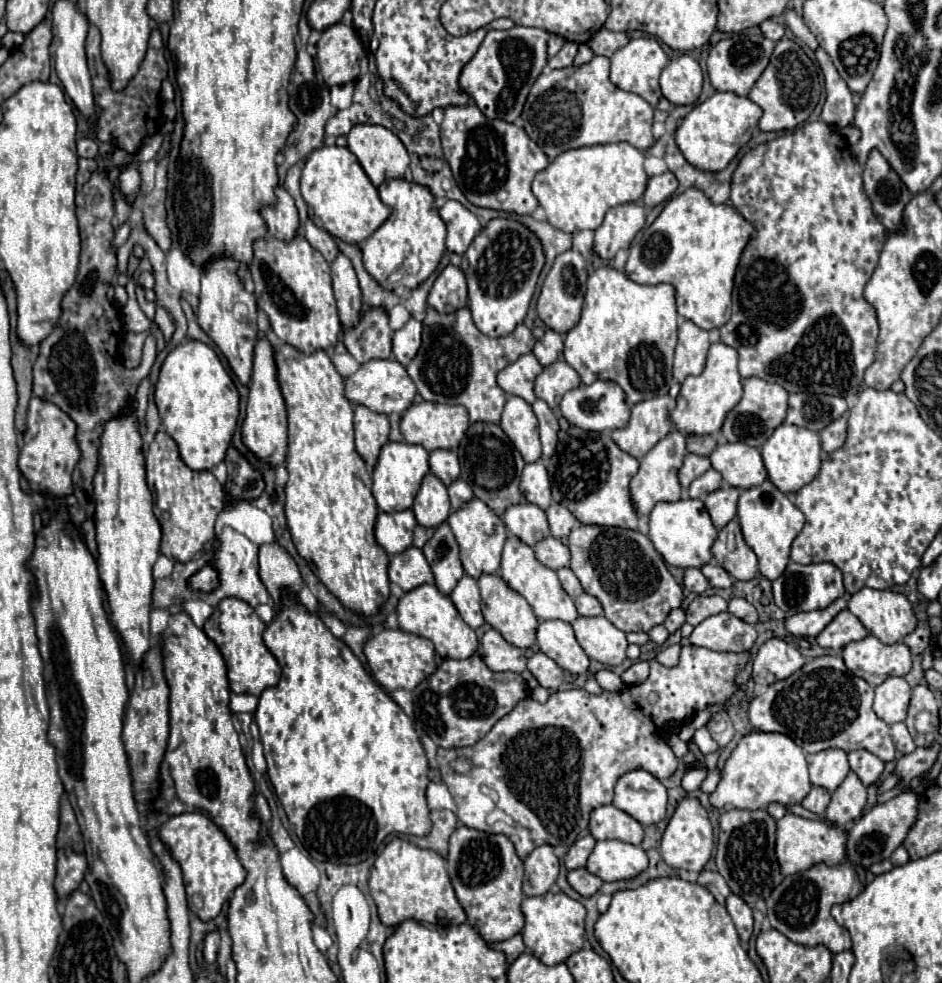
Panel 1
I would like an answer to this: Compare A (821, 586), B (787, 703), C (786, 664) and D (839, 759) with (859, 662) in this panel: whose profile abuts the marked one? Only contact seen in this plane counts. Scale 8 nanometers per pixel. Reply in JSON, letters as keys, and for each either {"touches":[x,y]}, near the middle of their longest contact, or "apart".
{"A":"apart","B":{"touches":[854,672]},"C":"apart","D":"apart"}

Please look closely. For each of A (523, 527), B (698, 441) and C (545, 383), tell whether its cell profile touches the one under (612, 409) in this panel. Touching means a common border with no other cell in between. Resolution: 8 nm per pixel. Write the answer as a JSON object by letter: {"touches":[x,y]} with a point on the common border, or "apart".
{"A":"apart","B":"apart","C":{"touches":[565,392]}}

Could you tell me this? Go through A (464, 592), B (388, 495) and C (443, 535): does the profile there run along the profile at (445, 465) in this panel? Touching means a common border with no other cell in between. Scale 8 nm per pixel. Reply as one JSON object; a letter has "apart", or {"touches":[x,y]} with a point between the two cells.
{"A":"apart","B":{"touches":[428,462]},"C":"apart"}

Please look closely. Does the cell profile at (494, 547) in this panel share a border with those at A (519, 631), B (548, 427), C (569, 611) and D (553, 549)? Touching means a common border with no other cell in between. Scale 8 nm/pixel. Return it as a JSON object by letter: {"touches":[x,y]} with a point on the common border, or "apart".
{"A":{"touches":[486,573]},"B":"apart","C":{"touches":[501,553]},"D":"apart"}

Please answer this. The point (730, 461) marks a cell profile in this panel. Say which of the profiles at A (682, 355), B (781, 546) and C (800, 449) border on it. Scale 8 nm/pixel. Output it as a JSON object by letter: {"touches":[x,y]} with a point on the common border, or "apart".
{"A":"apart","B":{"touches":[754,486]},"C":{"touches":[763,463]}}

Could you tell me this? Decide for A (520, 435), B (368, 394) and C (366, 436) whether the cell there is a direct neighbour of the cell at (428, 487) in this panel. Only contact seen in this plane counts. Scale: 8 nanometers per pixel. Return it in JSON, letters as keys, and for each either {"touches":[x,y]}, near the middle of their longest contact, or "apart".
{"A":"apart","B":"apart","C":"apart"}

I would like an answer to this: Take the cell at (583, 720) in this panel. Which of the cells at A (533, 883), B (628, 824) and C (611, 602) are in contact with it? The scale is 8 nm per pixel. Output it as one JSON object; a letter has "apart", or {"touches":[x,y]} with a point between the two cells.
{"A":{"touches":[539,846]},"B":{"touches":[594,809]},"C":"apart"}

